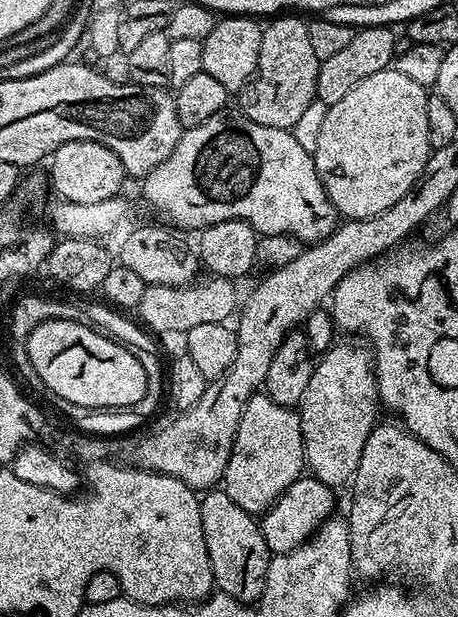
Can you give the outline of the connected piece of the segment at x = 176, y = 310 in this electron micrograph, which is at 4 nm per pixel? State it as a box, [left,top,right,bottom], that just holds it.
[135,275,239,335]

